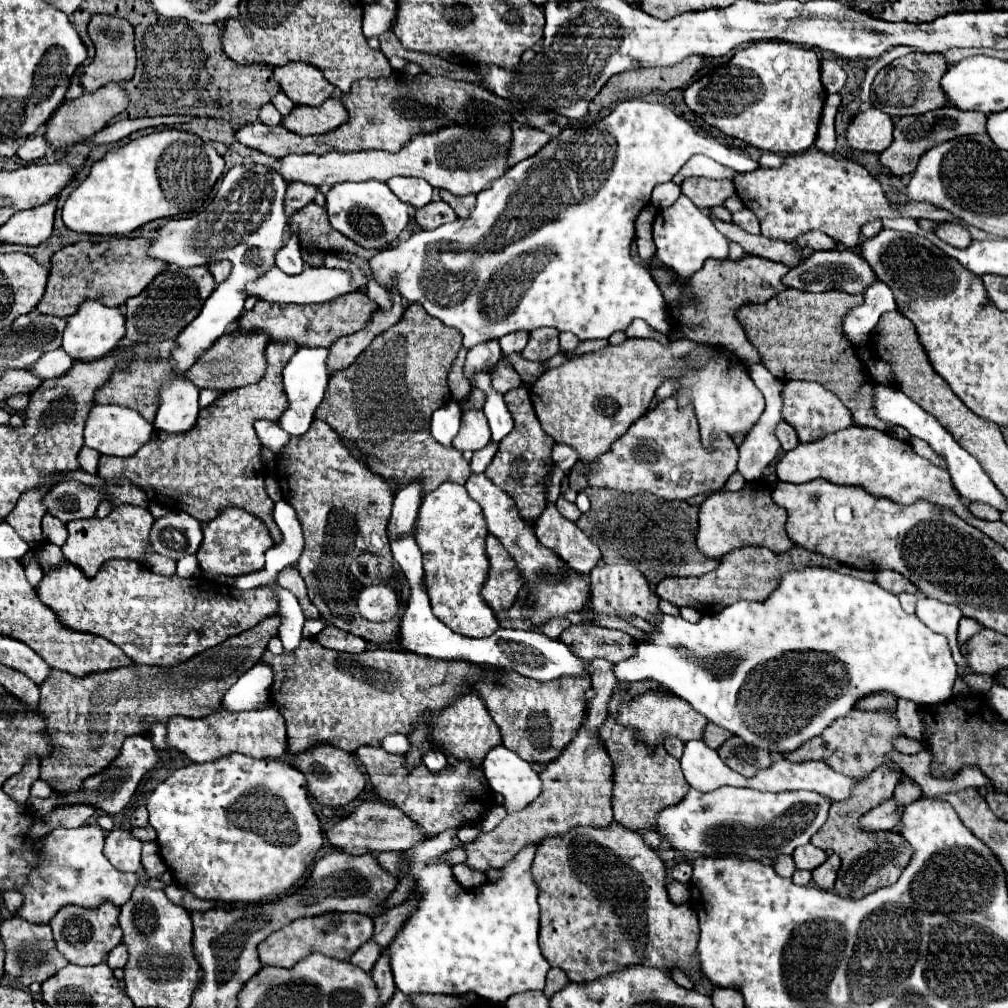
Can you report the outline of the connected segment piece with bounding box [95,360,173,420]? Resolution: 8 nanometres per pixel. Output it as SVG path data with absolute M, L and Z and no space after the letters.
M133 360L131 364L115 370L115 374L111 376L111 380L97 390L95 394L95 402L97 404L119 404L119 406L127 406L137 410L139 414L143 414L145 420L153 420L155 412L159 410L159 390L161 384L167 382L171 378L171 364L167 360Z

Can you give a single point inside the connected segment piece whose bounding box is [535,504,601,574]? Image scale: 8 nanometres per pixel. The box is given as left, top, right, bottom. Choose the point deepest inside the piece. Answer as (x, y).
(554, 531)

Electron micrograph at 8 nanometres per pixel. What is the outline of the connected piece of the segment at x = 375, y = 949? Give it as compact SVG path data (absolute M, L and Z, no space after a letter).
M369 940L367 944L363 944L363 946L351 956L349 962L355 964L355 966L359 966L359 968L365 970L365 972L371 972L371 968L373 968L373 964L377 962L379 954L381 954L381 948L379 948L373 940Z

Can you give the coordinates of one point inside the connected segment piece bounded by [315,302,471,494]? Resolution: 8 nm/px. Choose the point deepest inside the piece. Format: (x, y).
(383, 402)

